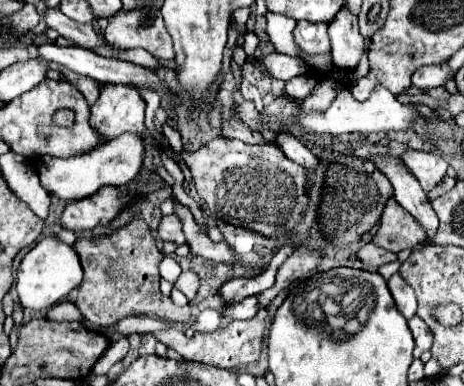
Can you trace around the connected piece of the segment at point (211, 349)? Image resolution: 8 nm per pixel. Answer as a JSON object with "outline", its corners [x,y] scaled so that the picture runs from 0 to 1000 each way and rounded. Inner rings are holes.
{"outline":[[[558,806],[545,826],[502,832],[485,852],[472,852],[472,858],[459,858],[459,863],[420,863],[416,878],[403,878],[399,863],[381,858],[377,847],[364,847],[364,852],[351,852],[351,858],[334,858],[330,868],[347,889],[356,889],[360,899],[377,904],[403,935],[429,935],[429,940],[446,940],[446,946],[498,956],[498,951],[524,951],[524,946],[537,946],[537,940],[554,935],[563,894],[567,894],[571,821],[575,821],[575,811]]]}

